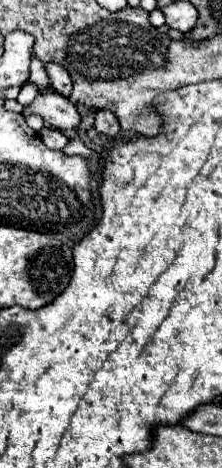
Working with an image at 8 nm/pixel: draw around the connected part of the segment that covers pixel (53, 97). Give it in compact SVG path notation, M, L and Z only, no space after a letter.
M38 88L38 96L34 98L32 104L24 108L22 114L24 116L38 114L48 126L58 130L70 130L80 124L80 114L76 106L68 98L50 88Z

